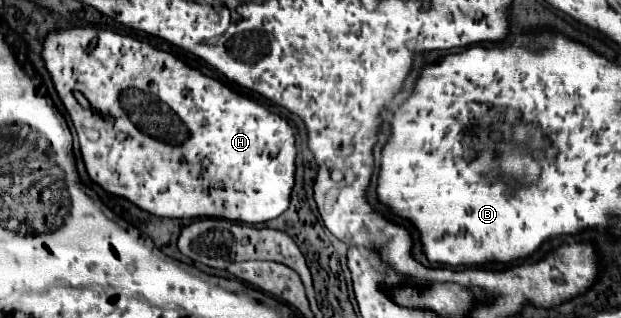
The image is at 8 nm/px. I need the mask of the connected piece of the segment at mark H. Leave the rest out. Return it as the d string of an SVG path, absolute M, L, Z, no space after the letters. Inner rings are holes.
M79 26L53 30L43 38L41 58L77 130L85 170L105 192L121 196L155 216L179 220L223 218L239 224L263 224L275 220L289 208L295 186L297 148L293 126L279 114L273 114L265 106L225 88L219 80L203 76L171 52L163 52L161 48L107 28ZM79 96L87 100L87 108L81 106ZM147 124L153 126L151 136L141 132ZM183 124L189 128L189 136L185 140ZM91 132L97 132L97 136L89 138Z

